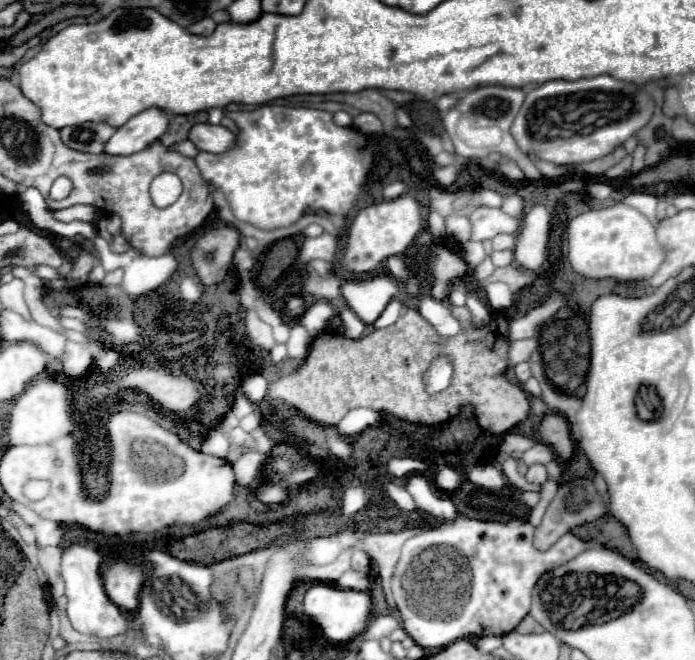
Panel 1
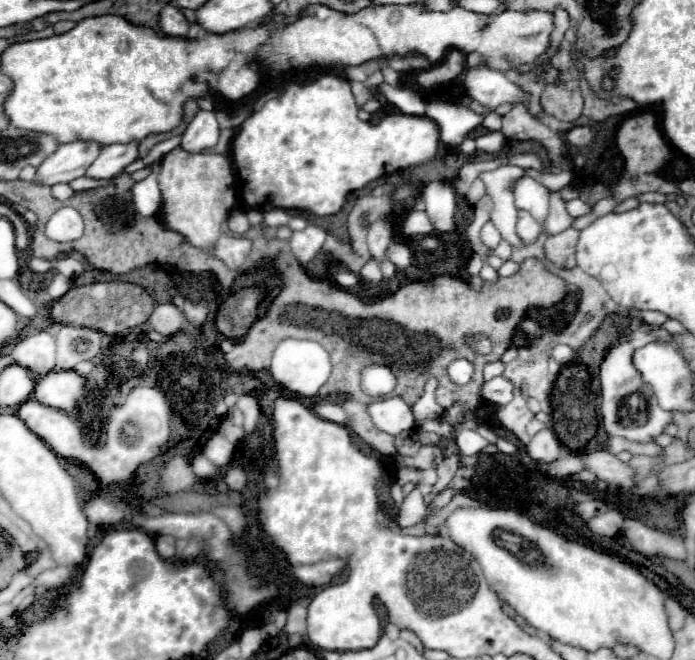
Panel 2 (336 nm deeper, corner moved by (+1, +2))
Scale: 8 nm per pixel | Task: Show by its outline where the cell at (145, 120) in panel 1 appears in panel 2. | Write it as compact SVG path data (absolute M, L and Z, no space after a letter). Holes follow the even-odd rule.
M69 142L63 144L55 154L51 154L39 168L37 168L37 182L39 184L59 184L71 182L75 178L85 176L85 170L97 158L97 150L101 150L99 142Z

